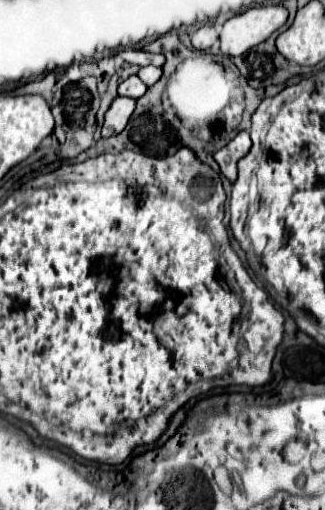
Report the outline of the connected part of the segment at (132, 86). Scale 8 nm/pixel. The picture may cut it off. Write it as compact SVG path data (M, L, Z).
M132 75L132 77L128 77L128 79L124 79L124 81L120 83L118 93L120 93L120 95L126 95L126 97L140 99L140 97L146 93L146 89L148 89L148 87L146 87L136 75Z

